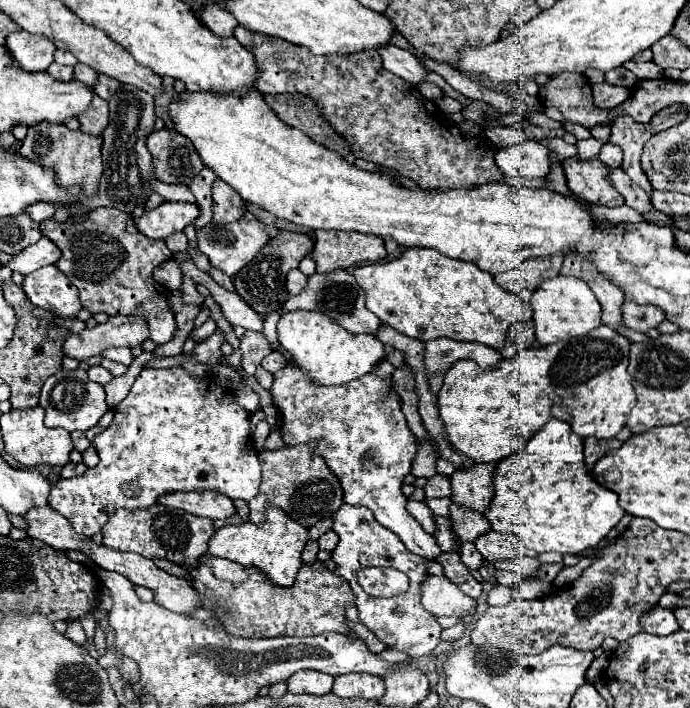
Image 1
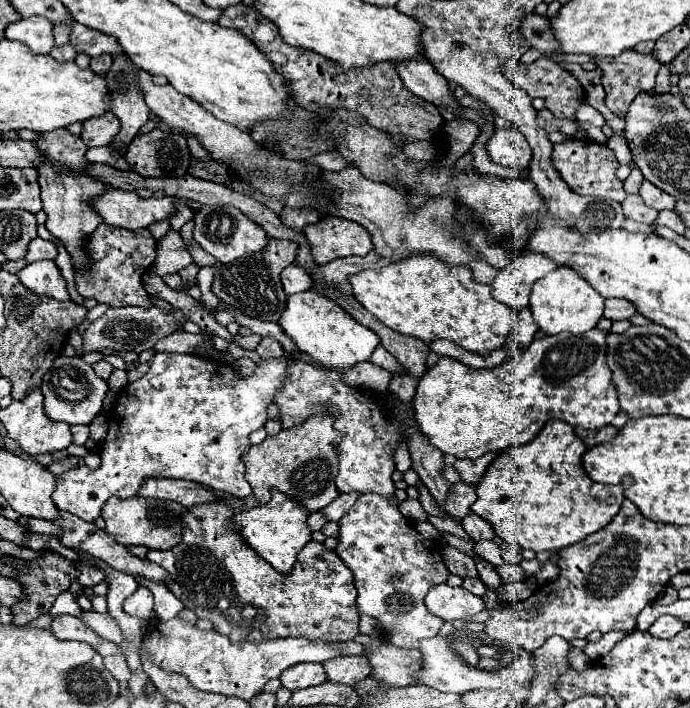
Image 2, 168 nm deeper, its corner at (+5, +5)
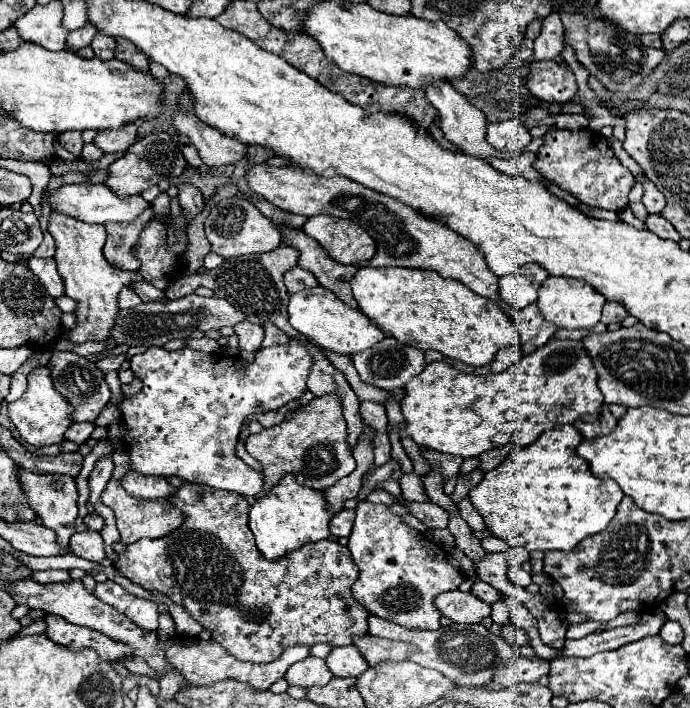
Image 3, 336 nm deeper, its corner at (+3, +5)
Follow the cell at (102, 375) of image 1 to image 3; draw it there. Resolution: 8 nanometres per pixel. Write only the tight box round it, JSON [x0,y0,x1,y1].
[96,355,126,371]

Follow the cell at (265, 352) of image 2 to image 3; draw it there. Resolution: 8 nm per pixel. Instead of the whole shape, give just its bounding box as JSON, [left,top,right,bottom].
[262,323,290,347]

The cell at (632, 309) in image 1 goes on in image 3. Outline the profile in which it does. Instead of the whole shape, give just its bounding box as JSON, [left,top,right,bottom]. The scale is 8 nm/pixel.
[602,301,628,325]

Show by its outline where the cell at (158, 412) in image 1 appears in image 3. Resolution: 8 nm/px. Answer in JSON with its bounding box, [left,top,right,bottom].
[122,339,312,497]

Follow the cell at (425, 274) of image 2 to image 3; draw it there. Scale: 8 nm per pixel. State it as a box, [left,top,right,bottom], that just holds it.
[352,267,520,367]

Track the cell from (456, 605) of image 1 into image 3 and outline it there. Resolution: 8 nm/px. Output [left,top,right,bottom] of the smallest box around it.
[434,591,492,625]

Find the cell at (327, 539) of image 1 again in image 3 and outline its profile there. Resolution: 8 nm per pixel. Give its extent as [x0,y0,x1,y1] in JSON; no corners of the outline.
[330,509,354,537]

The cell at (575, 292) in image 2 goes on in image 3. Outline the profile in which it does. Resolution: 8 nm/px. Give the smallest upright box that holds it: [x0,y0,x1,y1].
[538,277,606,329]

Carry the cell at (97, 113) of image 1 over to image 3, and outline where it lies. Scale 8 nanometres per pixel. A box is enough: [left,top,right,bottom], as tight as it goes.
[94,123,138,153]

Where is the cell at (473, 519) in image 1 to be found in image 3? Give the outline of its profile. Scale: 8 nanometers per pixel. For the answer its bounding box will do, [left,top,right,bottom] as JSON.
[452,469,484,503]

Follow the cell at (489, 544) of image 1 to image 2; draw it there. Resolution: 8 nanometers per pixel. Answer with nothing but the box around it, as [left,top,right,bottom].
[462,513,496,541]

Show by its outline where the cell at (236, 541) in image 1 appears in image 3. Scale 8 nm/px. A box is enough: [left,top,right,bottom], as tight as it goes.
[248,475,334,559]

